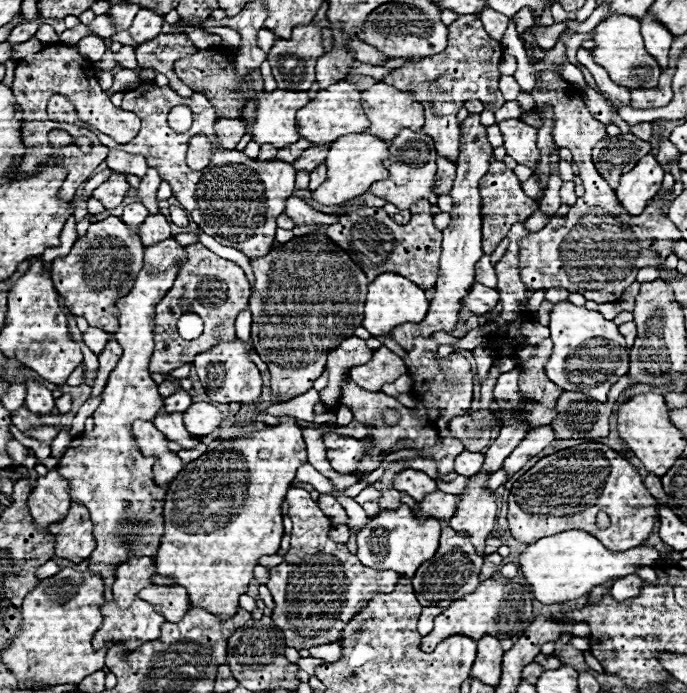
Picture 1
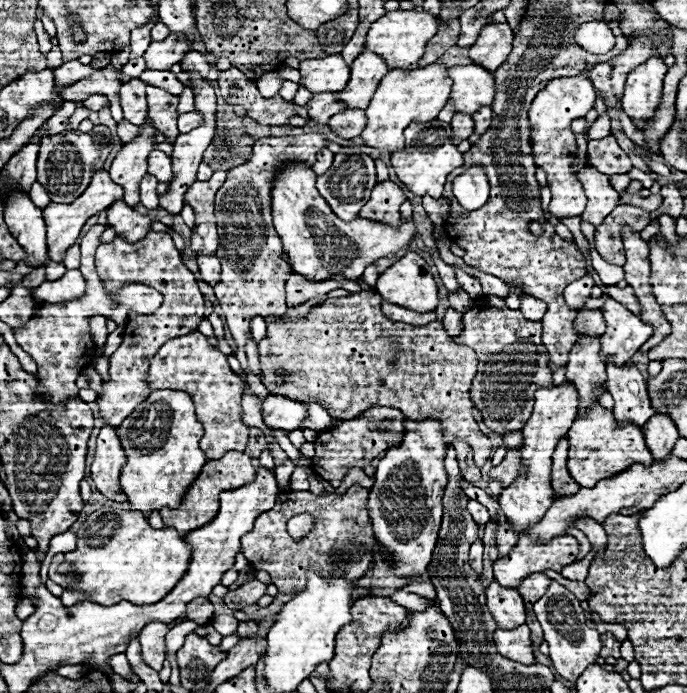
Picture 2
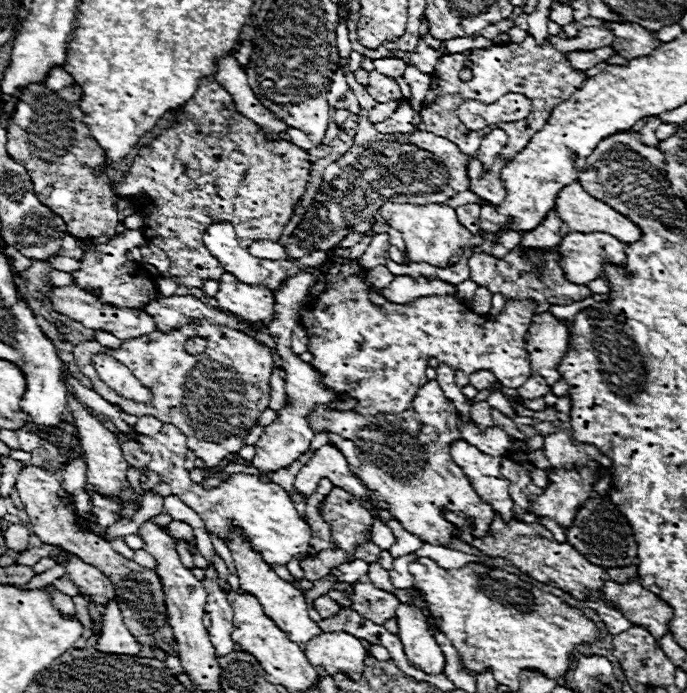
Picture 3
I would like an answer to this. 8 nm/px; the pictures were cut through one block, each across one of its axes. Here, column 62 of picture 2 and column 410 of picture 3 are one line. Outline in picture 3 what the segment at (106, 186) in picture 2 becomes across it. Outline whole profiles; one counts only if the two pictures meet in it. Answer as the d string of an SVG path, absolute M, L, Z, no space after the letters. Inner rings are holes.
M388 204L388 208L380 208L380 216L394 230L402 232L402 240L406 244L408 256L412 262L428 262L438 268L446 268L452 254L464 246L480 246L482 236L474 236L466 230L448 204Z

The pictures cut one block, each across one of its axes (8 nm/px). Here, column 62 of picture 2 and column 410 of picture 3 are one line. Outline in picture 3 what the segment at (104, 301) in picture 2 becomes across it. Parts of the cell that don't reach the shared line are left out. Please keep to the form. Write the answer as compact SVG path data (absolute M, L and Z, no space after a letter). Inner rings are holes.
M328 260L320 268L308 268L316 276L316 284L310 288L302 308L300 324L308 334L308 350L314 354L310 362L316 370L326 376L326 384L344 398L356 398L360 404L354 408L362 414L400 414L414 400L416 392L426 384L428 360L436 358L454 370L472 374L476 370L490 370L504 386L518 388L530 378L530 358L526 350L526 334L532 322L532 310L536 304L510 300L498 320L472 312L456 296L422 296L408 304L384 304L378 308L370 302L372 285L367 279L368 271L358 260Z

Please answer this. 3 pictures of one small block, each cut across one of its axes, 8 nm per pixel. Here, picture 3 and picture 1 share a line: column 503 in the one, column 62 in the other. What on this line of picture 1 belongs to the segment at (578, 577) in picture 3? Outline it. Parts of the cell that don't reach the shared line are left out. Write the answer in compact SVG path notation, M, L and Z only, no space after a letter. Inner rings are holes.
M72 502L64 520L48 526L50 534L56 534L56 556L70 562L82 562L94 550L92 522L88 508Z

